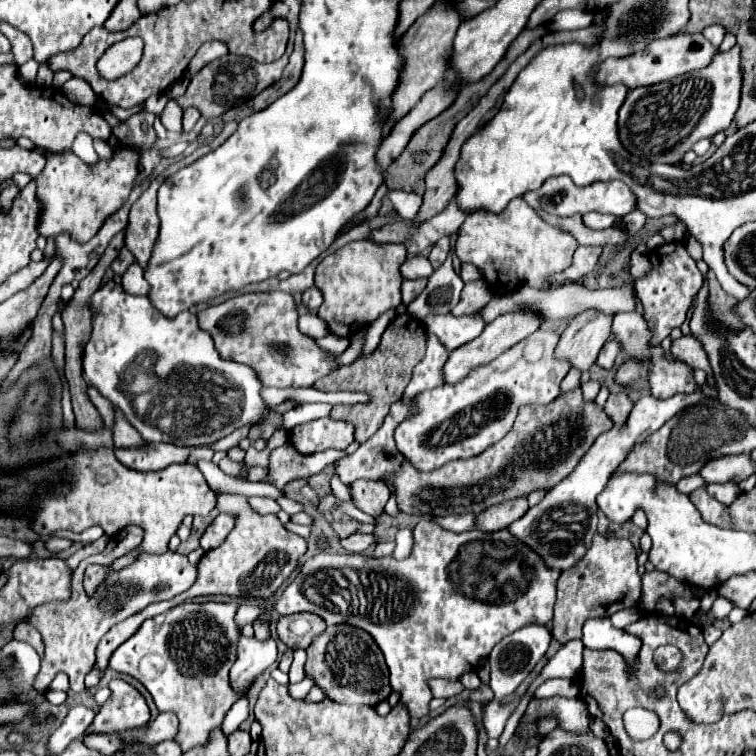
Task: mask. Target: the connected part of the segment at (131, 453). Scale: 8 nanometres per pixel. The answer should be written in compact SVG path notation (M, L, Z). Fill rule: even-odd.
M151 443L149 449L115 449L115 457L135 471L161 471L173 463L184 463L193 447L173 443ZM187 449L187 451L185 451ZM185 453L189 453L185 457Z

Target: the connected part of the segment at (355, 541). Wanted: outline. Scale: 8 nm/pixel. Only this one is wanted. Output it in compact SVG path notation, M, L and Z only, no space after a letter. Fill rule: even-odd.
M353 533L347 539L341 539L341 545L349 553L363 553L373 543L377 543L377 537L373 533Z

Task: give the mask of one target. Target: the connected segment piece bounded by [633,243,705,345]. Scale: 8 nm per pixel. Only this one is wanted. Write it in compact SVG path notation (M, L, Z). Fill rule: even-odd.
M665 243L661 247L655 247L653 251L649 251L647 257L651 261L651 271L645 273L643 277L635 279L633 285L641 299L643 317L649 323L649 329L653 331L653 327L655 327L655 337L651 341L653 341L653 345L659 345L665 337L669 337L669 333L675 327L681 327L681 323L685 321L687 311L693 303L693 297L701 289L705 277L697 269L697 263L687 255L683 243Z

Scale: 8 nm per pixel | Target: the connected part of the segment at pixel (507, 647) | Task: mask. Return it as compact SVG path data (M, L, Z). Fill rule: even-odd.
M529 625L501 639L501 643L493 647L489 655L489 687L493 689L497 701L505 699L519 687L519 683L531 673L531 669L545 655L549 643L551 643L551 631L545 625Z

